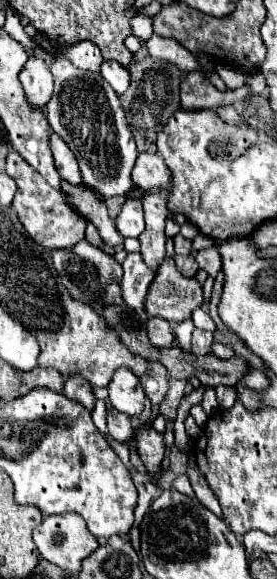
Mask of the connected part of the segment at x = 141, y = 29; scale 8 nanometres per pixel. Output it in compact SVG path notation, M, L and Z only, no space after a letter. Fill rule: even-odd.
M134 16L132 18L132 34L142 40L148 42L152 38L152 24L150 24L150 16Z

